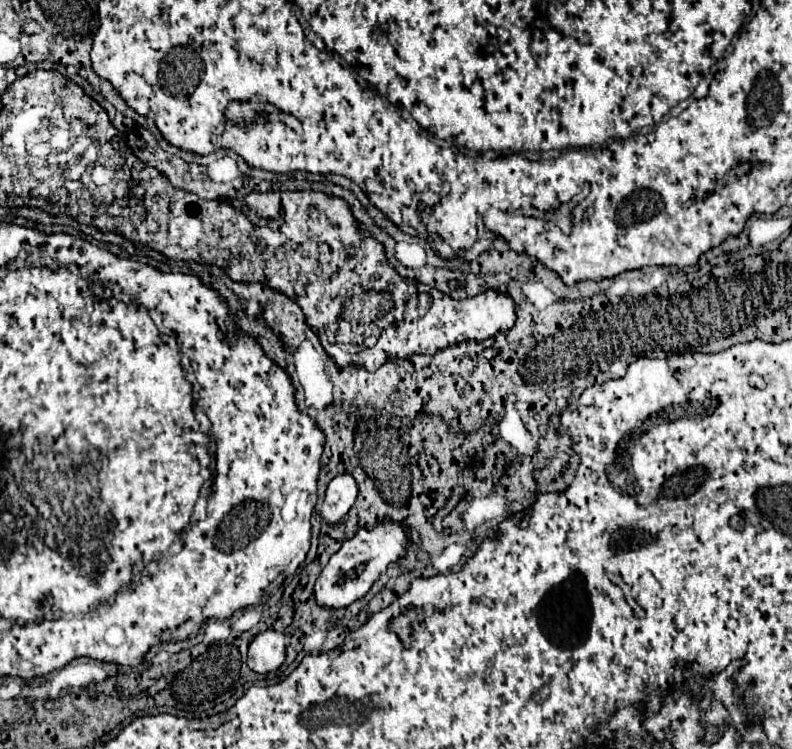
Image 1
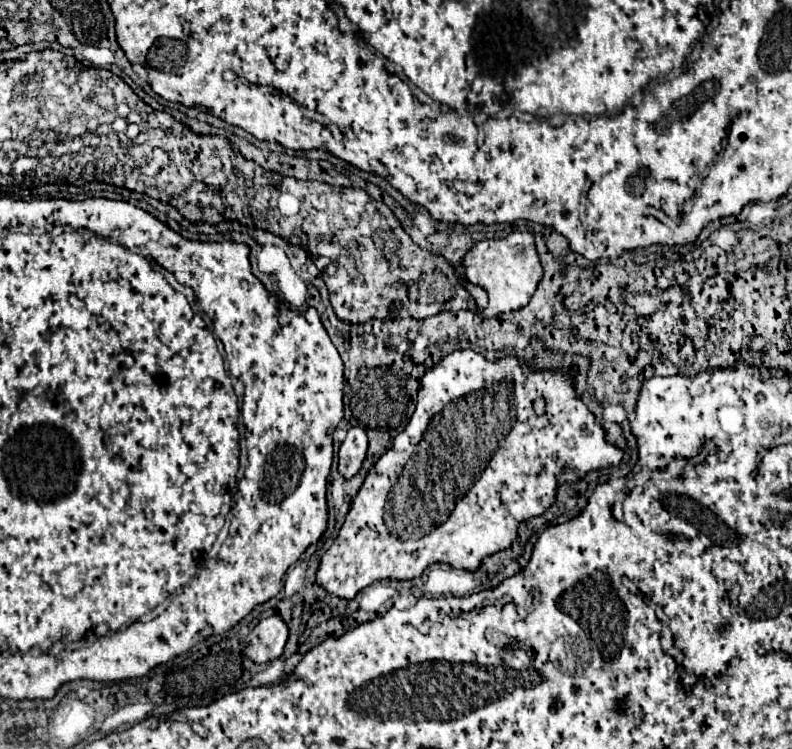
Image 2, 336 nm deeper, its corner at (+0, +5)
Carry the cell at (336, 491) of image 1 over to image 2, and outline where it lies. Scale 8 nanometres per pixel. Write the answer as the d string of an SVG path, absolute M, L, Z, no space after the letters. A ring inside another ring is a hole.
M351 427L339 449L339 471L343 477L351 479L359 469L367 453L367 433L365 427Z

